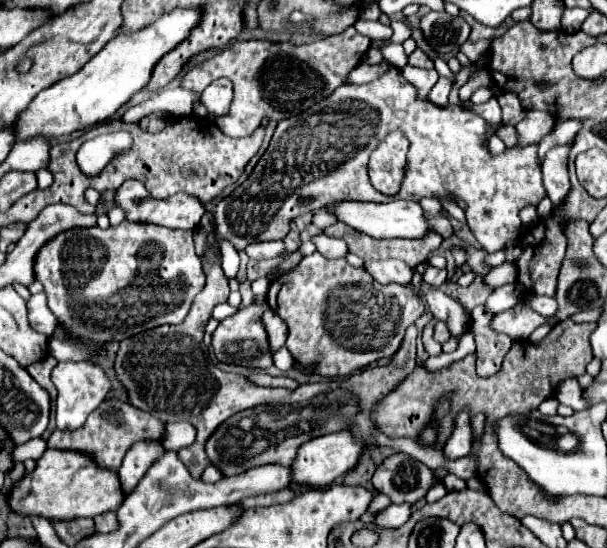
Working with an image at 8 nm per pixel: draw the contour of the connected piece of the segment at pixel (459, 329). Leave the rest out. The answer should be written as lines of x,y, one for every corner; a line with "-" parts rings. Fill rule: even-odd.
426,286
424,296
426,296
426,302
428,302
434,318
442,320
448,326
450,336
456,338
466,332
466,328
468,328
466,324
470,324
470,316
454,298
450,298
442,290
430,288
430,286

